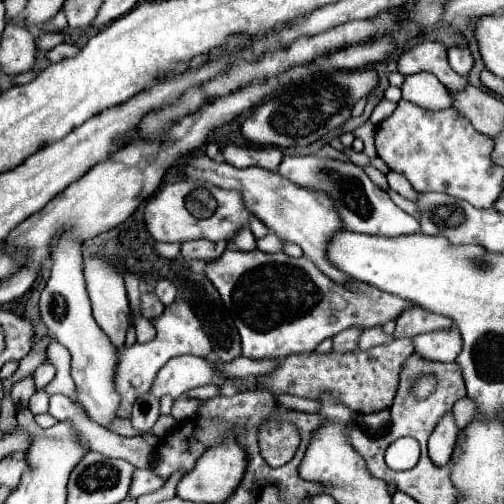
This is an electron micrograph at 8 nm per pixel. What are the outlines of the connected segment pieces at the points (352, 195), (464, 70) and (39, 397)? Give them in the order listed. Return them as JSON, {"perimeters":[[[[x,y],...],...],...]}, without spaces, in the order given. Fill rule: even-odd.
{"perimeters":[[[[283,157],[279,169],[283,177],[301,185],[301,187],[315,187],[331,195],[335,207],[345,223],[345,229],[353,233],[367,233],[367,235],[383,235],[383,237],[401,237],[405,233],[419,233],[419,221],[405,211],[401,211],[385,191],[381,191],[361,167],[333,161],[333,159],[319,159],[319,157]]],[[[451,47],[449,49],[449,65],[455,73],[467,75],[473,67],[473,57],[467,47]]],[[[44,391],[35,392],[29,400],[28,409],[34,414],[46,413],[49,407],[49,395]]]]}

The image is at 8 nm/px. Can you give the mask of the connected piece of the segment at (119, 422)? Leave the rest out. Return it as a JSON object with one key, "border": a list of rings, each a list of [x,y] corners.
{"border":[[[115,419],[111,424],[109,429],[121,436],[125,437],[133,437],[138,435],[139,433],[132,427],[132,424],[129,419]]]}

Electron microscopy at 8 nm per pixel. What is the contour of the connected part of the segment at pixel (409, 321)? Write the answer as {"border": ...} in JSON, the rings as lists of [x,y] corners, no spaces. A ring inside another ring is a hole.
{"border":[[[411,305],[411,309],[405,309],[399,315],[397,327],[395,327],[395,337],[415,337],[419,333],[447,329],[451,325],[453,325],[451,317],[431,313],[419,305]]]}

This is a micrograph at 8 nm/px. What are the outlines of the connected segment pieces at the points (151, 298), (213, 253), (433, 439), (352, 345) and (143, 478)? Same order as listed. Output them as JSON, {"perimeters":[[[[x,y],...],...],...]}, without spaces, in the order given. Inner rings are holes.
{"perimeters":[[[[154,292],[141,296],[141,313],[149,321],[163,312],[164,306]]],[[[185,241],[181,245],[181,255],[185,259],[197,259],[197,261],[213,261],[219,259],[225,251],[225,243],[211,243],[211,241]]],[[[447,413],[435,427],[435,431],[429,437],[429,457],[435,465],[447,465],[451,459],[455,441],[457,441],[457,427],[453,421],[453,415]]],[[[349,327],[349,329],[345,329],[343,333],[335,335],[335,337],[333,337],[333,351],[337,351],[337,353],[347,353],[347,351],[357,349],[361,331],[363,331],[363,329],[359,329],[359,327]]],[[[137,469],[135,475],[133,475],[133,483],[131,483],[131,489],[129,489],[129,497],[137,499],[145,493],[153,493],[157,491],[161,485],[165,485],[165,477],[159,477],[155,471],[151,469]]]]}

